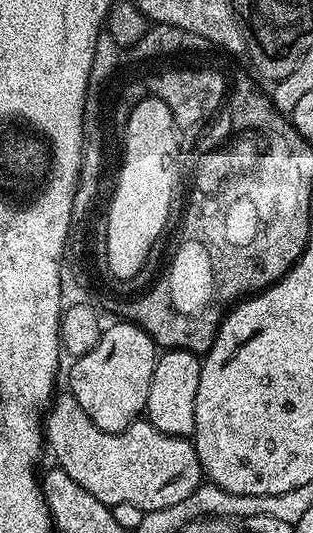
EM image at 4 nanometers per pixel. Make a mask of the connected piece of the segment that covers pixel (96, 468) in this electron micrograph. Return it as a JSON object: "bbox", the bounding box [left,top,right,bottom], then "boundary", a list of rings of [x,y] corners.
{"bbox":[43,392,203,510],"boundary":[[[71,392],[54,397],[44,419],[43,438],[47,450],[57,457],[56,465],[87,488],[105,506],[135,504],[140,510],[168,508],[191,496],[203,485],[203,471],[196,448],[189,438],[159,432],[147,420],[138,420],[118,434],[103,432],[79,406]]]}

